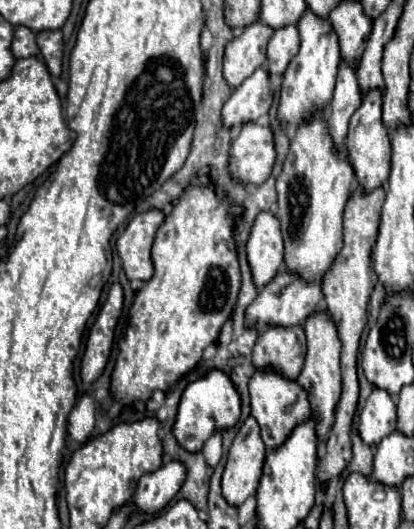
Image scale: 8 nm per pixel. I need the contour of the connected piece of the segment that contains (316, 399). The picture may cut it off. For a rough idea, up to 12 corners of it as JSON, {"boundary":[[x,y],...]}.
{"boundary":[[329,313],[307,317],[307,391],[317,441],[341,395],[341,341]]}

